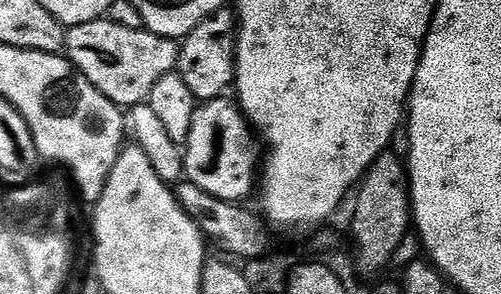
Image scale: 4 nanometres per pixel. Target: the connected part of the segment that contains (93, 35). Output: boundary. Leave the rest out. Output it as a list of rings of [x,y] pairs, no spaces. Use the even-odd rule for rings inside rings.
[[[101,18],[68,28],[64,37],[67,59],[106,98],[121,106],[143,104],[164,76],[173,75],[180,63],[180,44],[156,36],[144,28],[126,30],[114,21]]]

